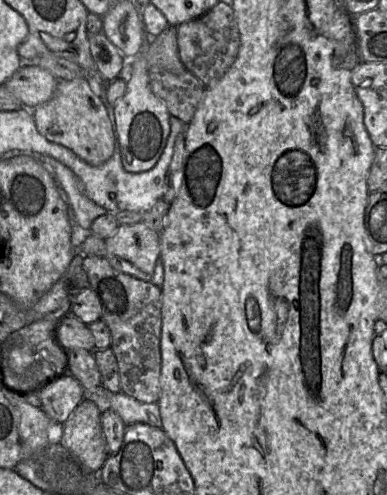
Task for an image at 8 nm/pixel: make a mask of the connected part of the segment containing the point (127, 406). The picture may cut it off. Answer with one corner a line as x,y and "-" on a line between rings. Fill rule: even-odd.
102,385
91,391
85,391
85,398
95,403
101,413
114,411
125,425
144,423
162,428
162,421
157,403
143,403
126,394
112,393

